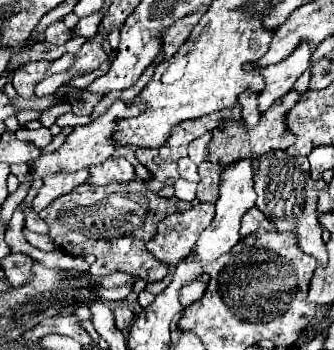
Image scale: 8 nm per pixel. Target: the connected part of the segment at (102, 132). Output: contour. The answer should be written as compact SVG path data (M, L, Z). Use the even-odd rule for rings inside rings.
M117 101L113 103L105 115L101 115L99 119L95 119L93 123L89 125L83 125L83 127L75 127L73 133L67 137L67 141L55 151L55 153L47 153L47 155L41 155L39 159L33 161L33 177L45 177L49 173L57 173L57 171L77 171L81 167L91 167L91 165L97 165L97 163L103 163L105 159L109 159L119 143L115 141L115 127L117 127L117 121L119 119L127 119L127 117L139 117L143 111L147 109L145 103L127 103L127 101Z

